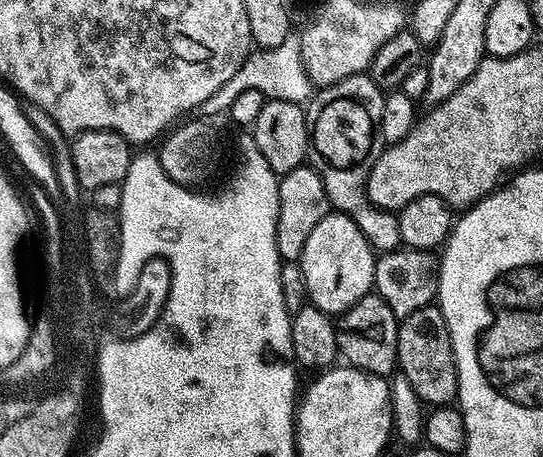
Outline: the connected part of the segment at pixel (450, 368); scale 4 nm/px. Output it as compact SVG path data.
M421 308L401 317L398 326L398 368L426 406L450 406L458 398L458 367L452 338L441 308Z

